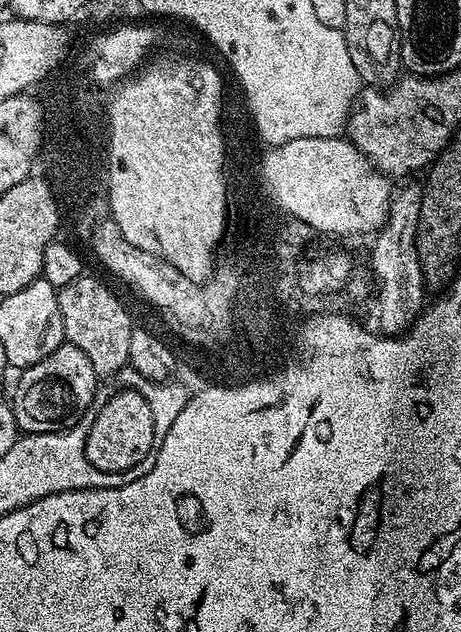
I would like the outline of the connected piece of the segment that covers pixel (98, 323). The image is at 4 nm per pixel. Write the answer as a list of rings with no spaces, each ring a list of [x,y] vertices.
[[[81,275],[74,279],[65,289],[59,290],[60,310],[62,311],[62,327],[67,344],[78,347],[86,359],[90,359],[90,367],[94,367],[97,378],[112,379],[116,372],[128,365],[130,355],[130,335],[134,328],[134,322],[130,314],[124,310],[124,305],[99,281],[96,277]]]

